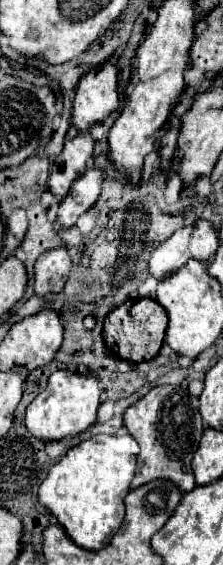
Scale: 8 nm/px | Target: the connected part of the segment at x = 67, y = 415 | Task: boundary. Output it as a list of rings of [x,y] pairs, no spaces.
[[[57,370],[49,376],[47,388],[27,406],[25,426],[39,440],[61,440],[67,436],[75,436],[95,424],[97,408],[99,408],[99,380],[95,374],[83,376],[69,370]]]

